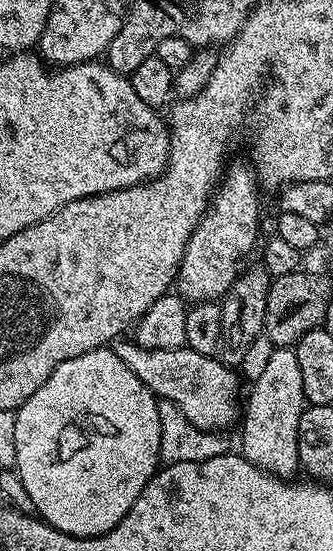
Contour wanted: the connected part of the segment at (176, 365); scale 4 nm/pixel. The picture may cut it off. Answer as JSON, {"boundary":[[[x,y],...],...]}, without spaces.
{"boundary":[[[132,340],[116,342],[115,352],[149,390],[160,400],[170,400],[197,429],[225,431],[239,417],[237,381],[239,377],[230,366],[217,357],[199,355],[188,347],[180,349],[145,349]]]}

